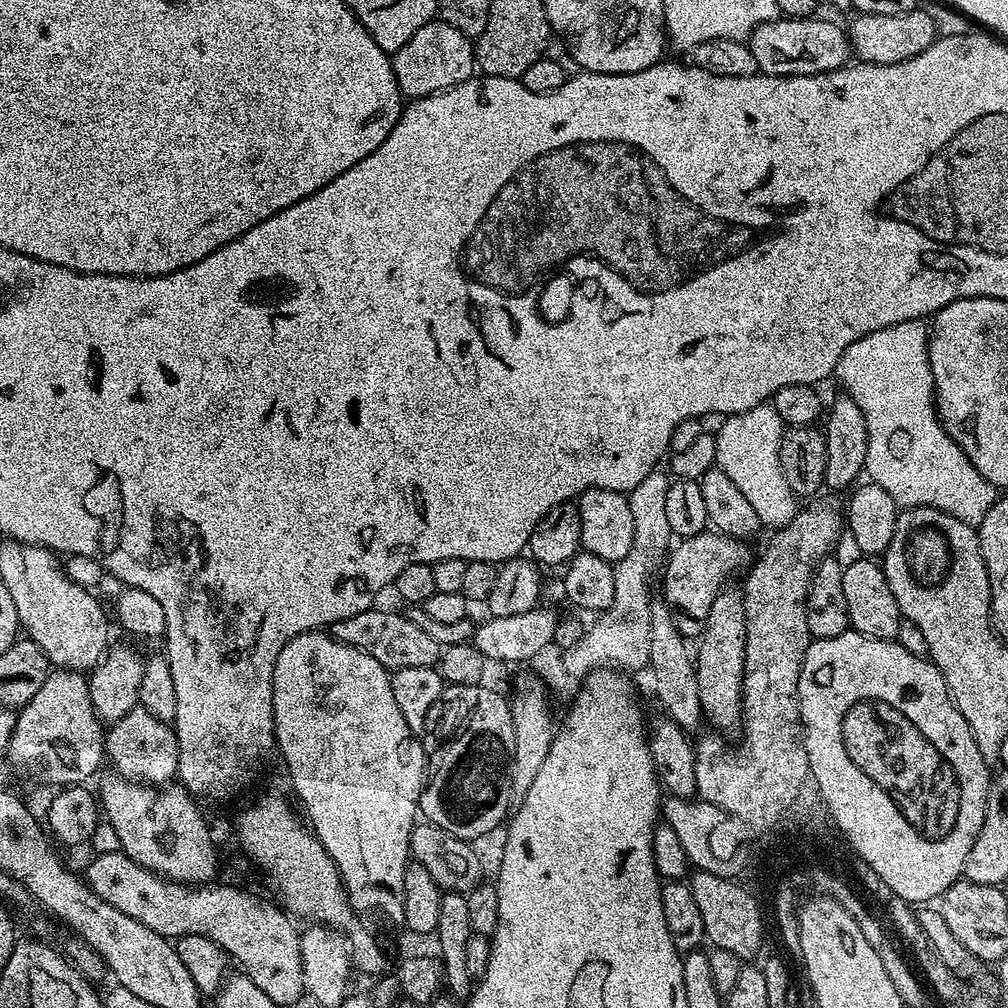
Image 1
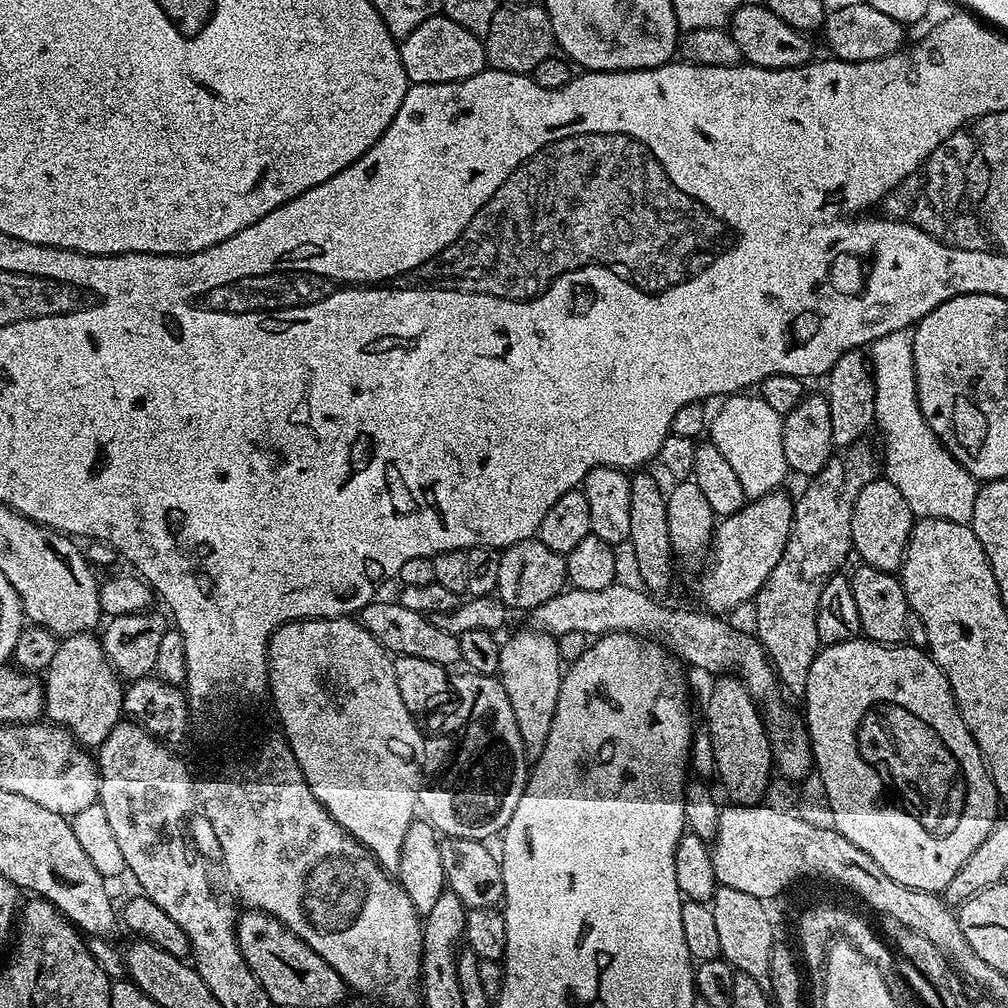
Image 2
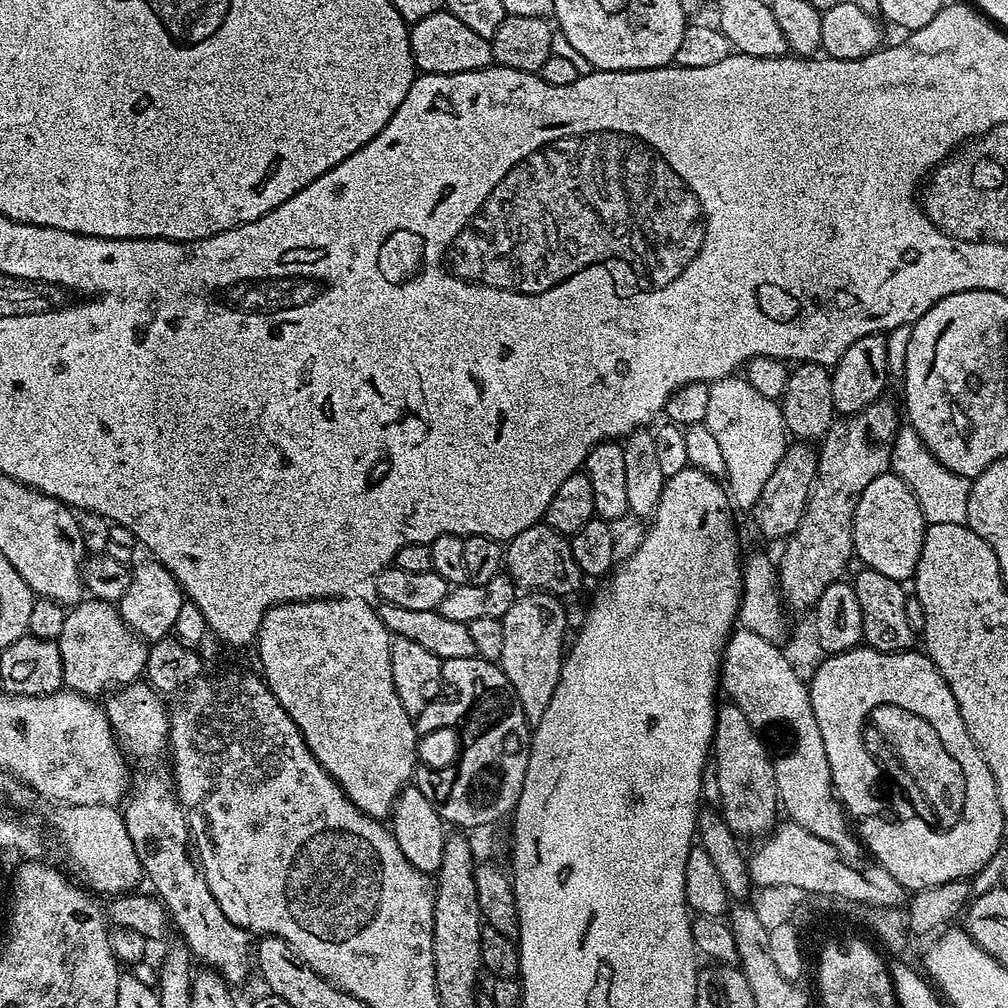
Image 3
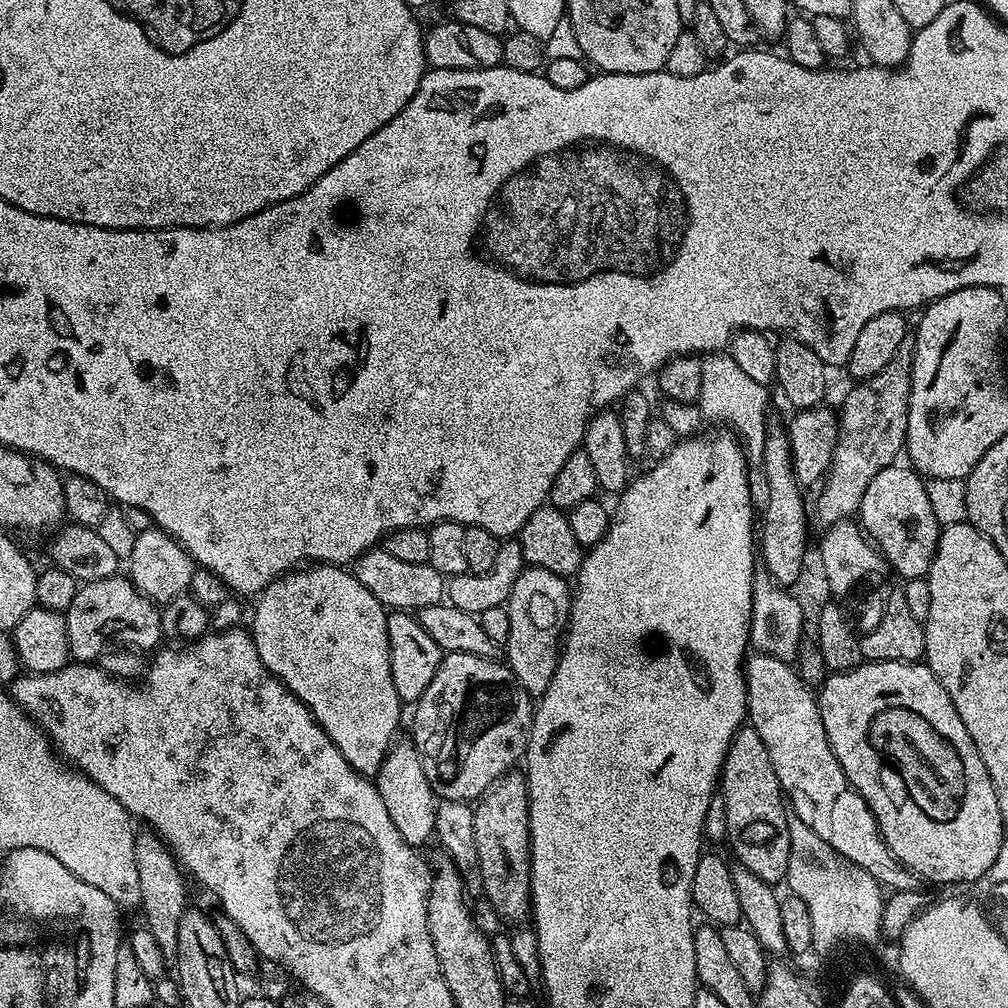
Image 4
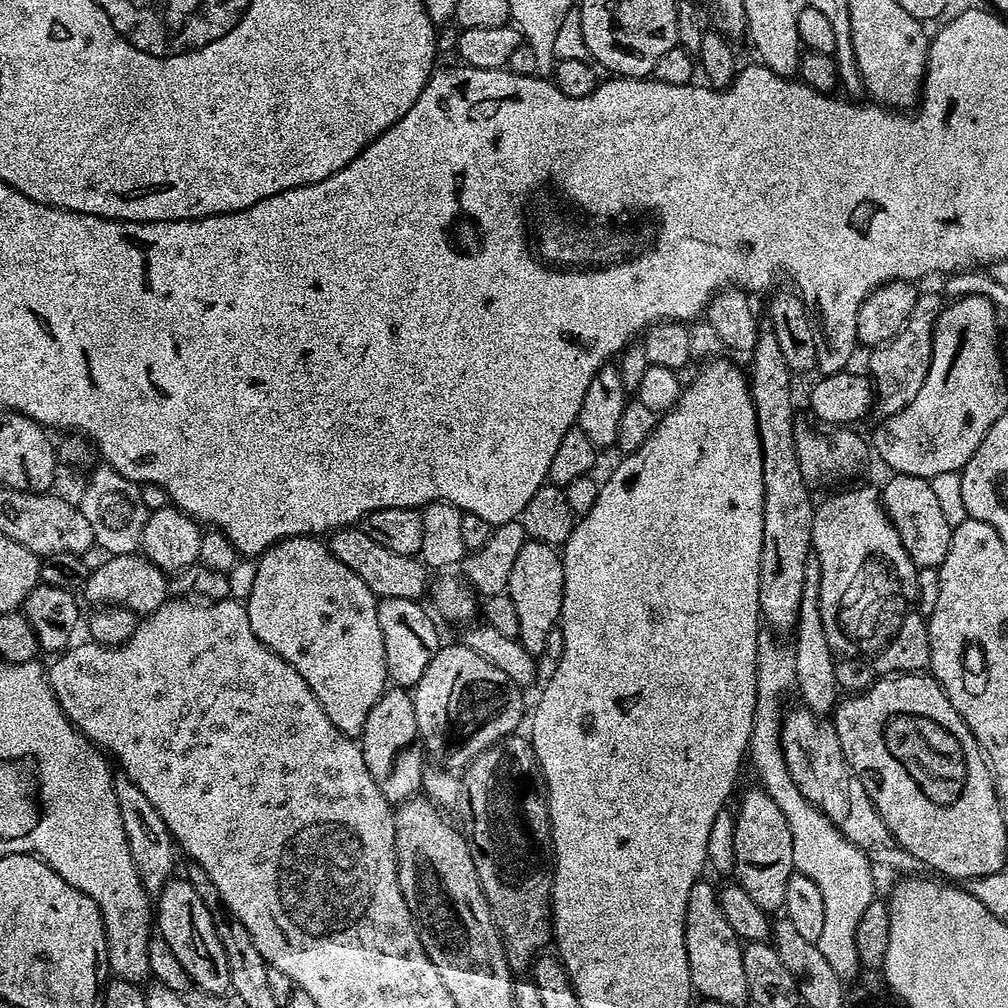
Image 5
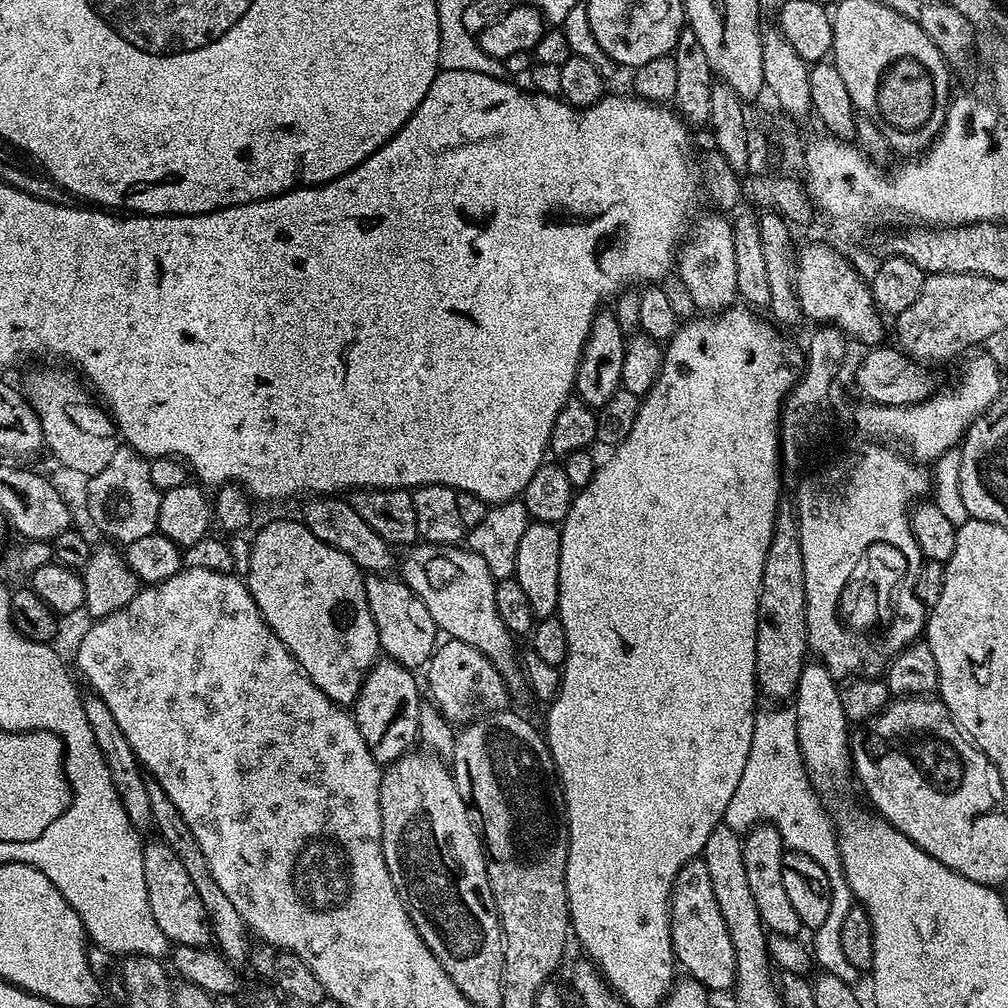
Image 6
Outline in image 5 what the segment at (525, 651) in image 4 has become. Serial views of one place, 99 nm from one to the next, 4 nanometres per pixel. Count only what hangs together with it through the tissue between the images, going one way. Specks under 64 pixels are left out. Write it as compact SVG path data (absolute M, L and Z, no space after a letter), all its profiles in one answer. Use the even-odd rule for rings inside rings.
M525 539L518 559L510 569L507 596L514 604L518 616L518 639L533 654L544 652L550 630L558 627L562 598L564 597L564 558L553 545Z

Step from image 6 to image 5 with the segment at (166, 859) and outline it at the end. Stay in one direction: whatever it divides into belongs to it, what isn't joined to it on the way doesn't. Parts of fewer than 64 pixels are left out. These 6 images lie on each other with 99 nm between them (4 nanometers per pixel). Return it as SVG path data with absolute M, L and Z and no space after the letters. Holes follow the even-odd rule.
M187 878L169 880L154 904L154 924L158 935L170 950L174 950L189 981L212 996L220 996L224 991L227 993L232 987L230 966L226 966L226 950L222 950L222 942L218 942L216 922L217 917L206 910L206 902L198 898L198 890L194 890Z

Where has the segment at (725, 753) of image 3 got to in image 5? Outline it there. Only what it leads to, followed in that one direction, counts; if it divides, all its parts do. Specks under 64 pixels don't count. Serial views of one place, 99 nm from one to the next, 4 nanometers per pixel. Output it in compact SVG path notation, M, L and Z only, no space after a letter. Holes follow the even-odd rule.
M753 786L734 808L734 880L766 914L779 913L786 902L786 882L794 871L794 838L786 814L763 788Z

